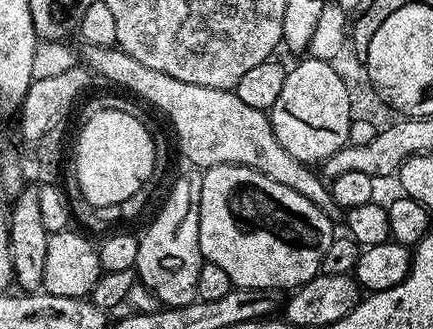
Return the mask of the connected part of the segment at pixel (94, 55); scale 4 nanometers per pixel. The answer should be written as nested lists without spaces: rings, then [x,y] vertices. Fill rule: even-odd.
[[[116,45],[89,47],[86,52],[84,62],[97,75],[99,73],[107,82],[118,83],[119,86],[134,91],[129,93],[138,100],[141,98],[154,103],[169,118],[169,123],[181,142],[182,153],[195,166],[201,167],[200,169],[223,165],[250,167],[279,185],[295,189],[317,206],[325,207],[330,204],[331,193],[326,184],[324,187],[321,183],[322,176],[312,175],[309,172],[312,170],[306,164],[291,157],[291,153],[287,153],[287,149],[279,145],[268,114],[259,109],[251,109],[251,105],[243,105],[243,101],[239,101],[239,97],[232,90],[220,91],[203,85],[175,81],[175,77],[167,77],[167,73],[159,73],[155,69],[147,69],[147,65],[139,65],[135,57],[131,57]]]

